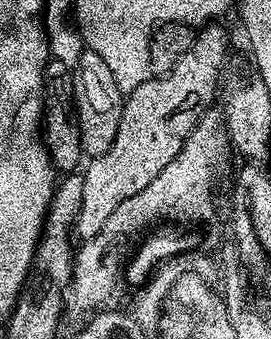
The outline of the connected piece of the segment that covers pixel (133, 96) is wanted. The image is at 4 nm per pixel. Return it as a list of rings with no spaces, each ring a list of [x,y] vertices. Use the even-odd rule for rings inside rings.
[[[212,21],[198,28],[193,45],[177,65],[164,75],[155,75],[147,79],[137,89],[126,92],[121,113],[121,125],[117,129],[117,137],[113,137],[113,145],[103,155],[96,155],[86,164],[87,171],[82,172],[85,193],[81,199],[81,213],[77,213],[74,234],[80,240],[92,239],[101,233],[101,225],[113,214],[113,209],[121,205],[121,201],[129,201],[133,193],[141,193],[157,173],[181,153],[189,133],[199,124],[199,119],[207,114],[215,99],[215,90],[219,87],[219,78],[223,75],[223,66],[227,63],[227,31],[222,22]]]

